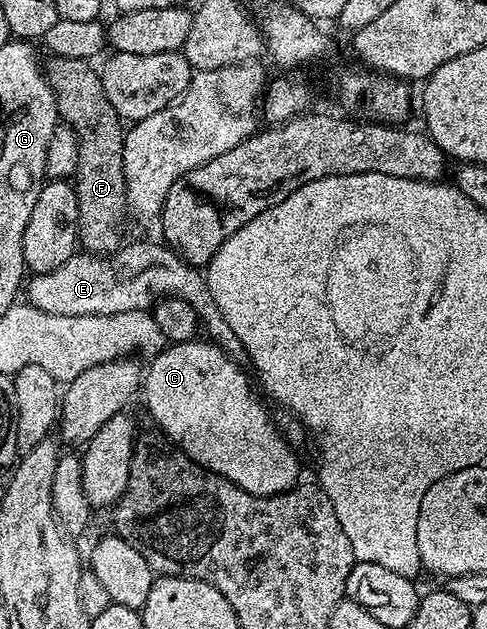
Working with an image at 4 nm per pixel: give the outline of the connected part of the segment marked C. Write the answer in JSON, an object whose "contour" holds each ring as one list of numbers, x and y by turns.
{"contour":[[195,340,167,345,153,355,149,362,144,370,146,406,151,416,158,421,157,429,179,450,184,451,193,462,199,462,205,470,224,476,232,484,244,488,244,492,252,492,261,498,271,498,273,494,283,494,285,490,294,489,299,481,295,447,283,438,272,414,270,418,269,412,262,407,258,399,259,391,251,375,237,362,233,362,230,355,214,342]]}

